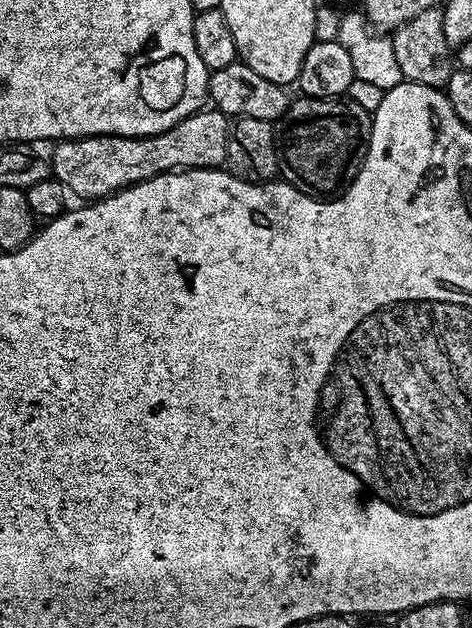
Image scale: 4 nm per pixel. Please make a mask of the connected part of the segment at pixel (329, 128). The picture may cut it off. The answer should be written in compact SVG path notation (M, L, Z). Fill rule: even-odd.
M346 97L292 98L287 112L275 127L282 182L317 199L342 195L363 168L363 159L371 140L371 117L372 112L361 109L361 105Z

